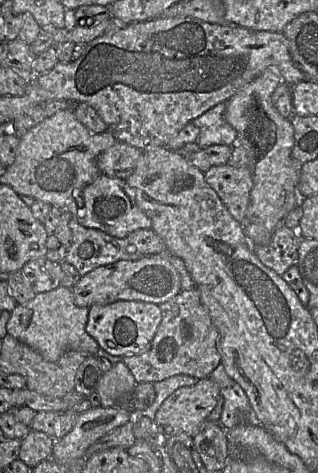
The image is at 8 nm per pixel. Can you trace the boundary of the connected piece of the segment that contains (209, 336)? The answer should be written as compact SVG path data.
M197 288L181 291L159 306L162 320L153 340L142 352L124 356L122 362L137 383L155 383L180 374L207 378L221 363L221 354L219 331L201 301L200 291Z

